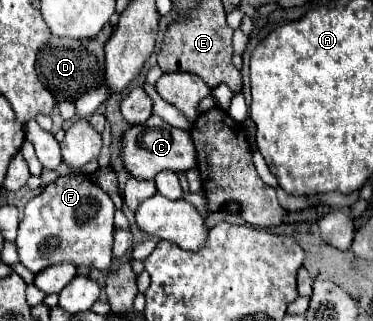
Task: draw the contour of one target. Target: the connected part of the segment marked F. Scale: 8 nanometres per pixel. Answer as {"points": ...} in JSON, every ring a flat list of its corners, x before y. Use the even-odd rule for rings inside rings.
{"points":[[87,173,77,175,61,175,51,185,47,185,37,197,33,197,25,205,23,221,19,225,17,233,17,253,21,263,33,271,39,273,45,267,57,265,57,263,71,263,75,267,95,267,95,269,109,269,113,263,111,247,113,247,113,201,111,197,91,179]]}

